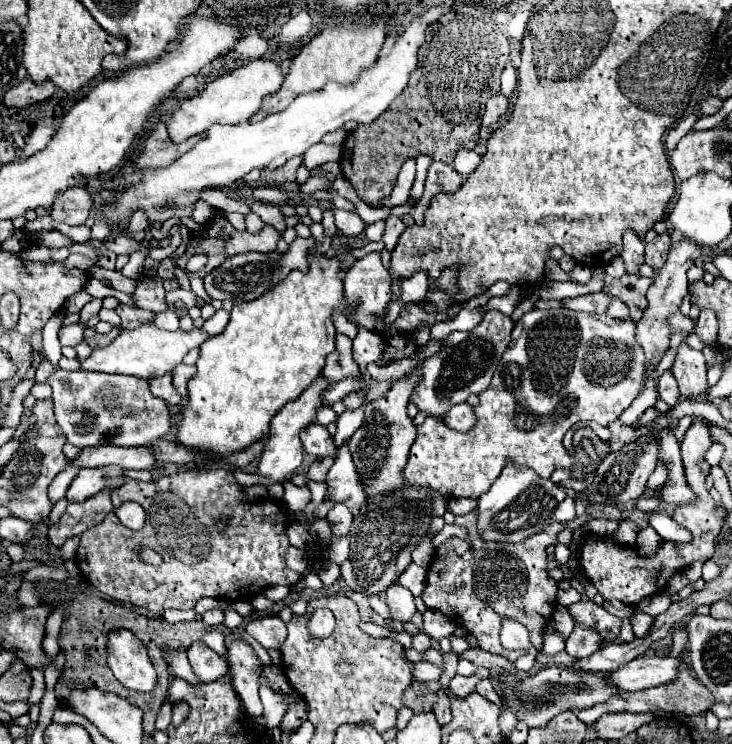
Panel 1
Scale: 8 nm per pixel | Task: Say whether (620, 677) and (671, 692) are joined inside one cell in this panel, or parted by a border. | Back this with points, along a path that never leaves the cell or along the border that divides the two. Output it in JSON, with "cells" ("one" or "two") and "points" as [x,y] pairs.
{"cells":"two","points":[[621,692],[638,692],[674,682],[680,674],[682,658]]}

